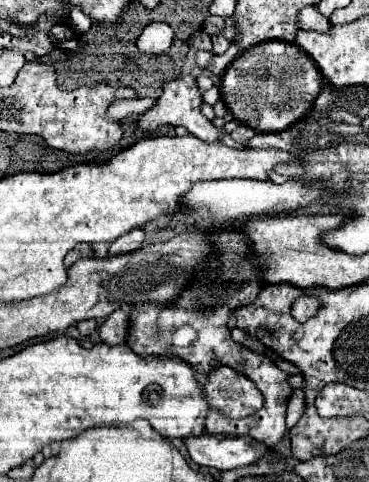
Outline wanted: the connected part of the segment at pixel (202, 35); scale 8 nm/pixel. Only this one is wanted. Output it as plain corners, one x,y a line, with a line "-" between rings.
195,31
191,37
189,37
189,41
187,41
193,49
197,49
197,51
213,51
211,49
211,37
205,33
205,31

